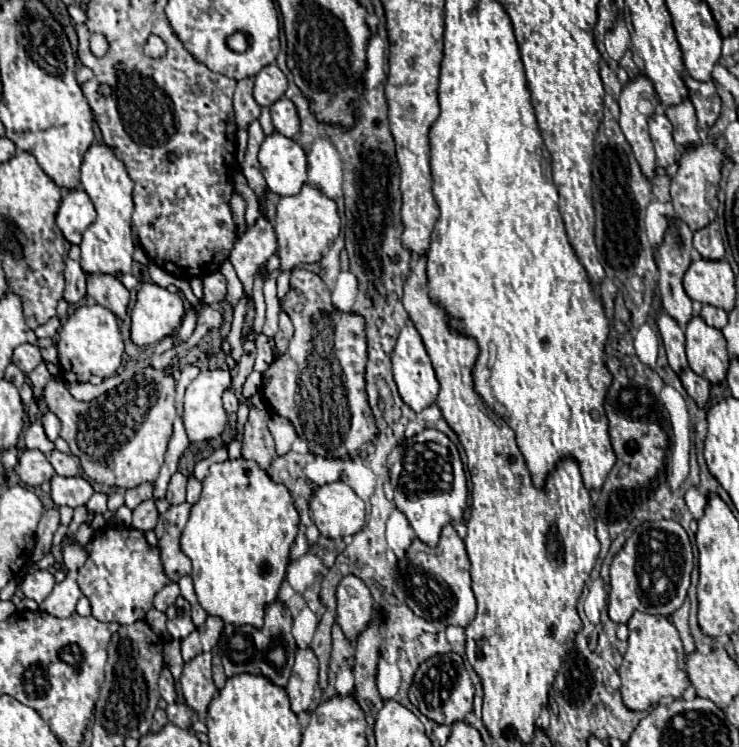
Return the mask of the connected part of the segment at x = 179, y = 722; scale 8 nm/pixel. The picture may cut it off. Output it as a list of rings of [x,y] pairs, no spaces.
[[[182,704],[168,706],[166,714],[168,714],[168,722],[178,728],[188,728],[196,720],[196,714],[188,706],[182,706]]]

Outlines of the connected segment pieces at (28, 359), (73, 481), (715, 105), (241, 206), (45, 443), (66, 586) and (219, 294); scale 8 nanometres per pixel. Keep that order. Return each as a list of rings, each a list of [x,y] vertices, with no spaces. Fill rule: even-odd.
[[[20,344],[20,346],[14,350],[12,362],[14,362],[24,374],[30,374],[30,372],[42,362],[42,356],[40,356],[38,346],[32,346],[32,344]]]
[[[54,476],[50,480],[52,484],[52,500],[56,506],[70,506],[70,508],[78,508],[84,506],[90,496],[94,494],[92,484],[84,478],[62,478],[62,476]]]
[[[690,76],[684,77],[684,83],[690,90],[690,100],[696,108],[698,124],[704,132],[708,132],[720,118],[720,108],[722,108],[722,100],[716,92],[716,86],[714,82],[698,82]]]
[[[234,192],[232,198],[230,198],[230,208],[232,208],[232,216],[234,216],[234,224],[236,224],[236,230],[238,234],[242,234],[246,230],[246,218],[244,218],[244,212],[246,212],[246,200]]]
[[[36,420],[24,434],[24,440],[26,440],[26,448],[28,450],[40,450],[44,454],[50,454],[54,450],[54,442],[48,440],[48,436],[44,434],[44,428],[42,428],[42,422]]]
[[[68,572],[66,580],[56,584],[50,596],[40,604],[40,610],[58,618],[72,616],[76,612],[76,602],[80,596],[82,592],[76,584],[76,572]]]
[[[216,270],[214,274],[208,274],[206,278],[203,278],[203,298],[200,302],[204,305],[213,305],[216,302],[220,302],[226,294],[226,280],[224,276]]]

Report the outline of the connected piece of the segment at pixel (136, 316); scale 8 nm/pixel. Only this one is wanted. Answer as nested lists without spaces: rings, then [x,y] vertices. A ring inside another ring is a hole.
[[[142,284],[130,312],[132,342],[138,346],[160,342],[182,324],[182,316],[184,304],[178,294],[172,294],[158,284]]]

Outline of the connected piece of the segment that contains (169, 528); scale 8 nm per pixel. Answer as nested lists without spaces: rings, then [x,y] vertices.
[[[190,504],[170,506],[166,514],[160,514],[158,526],[154,528],[160,548],[160,560],[166,576],[172,582],[178,582],[182,576],[188,576],[192,566],[190,560],[180,550],[180,536],[190,518]]]

